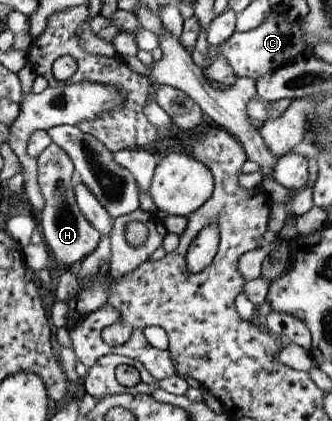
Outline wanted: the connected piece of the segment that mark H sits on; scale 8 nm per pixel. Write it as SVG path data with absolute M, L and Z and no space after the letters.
M51 143L43 149L37 161L37 184L44 199L43 209L40 215L41 238L48 250L52 251L52 259L56 263L66 263L76 266L84 257L92 253L98 245L100 235L98 231L82 217L82 212L75 202L73 186L75 184L75 172L73 163L66 152Z

